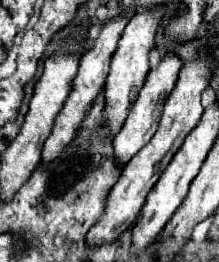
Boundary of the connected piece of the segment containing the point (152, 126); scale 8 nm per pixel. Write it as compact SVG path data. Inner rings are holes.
M168 51L162 61L158 63L158 67L150 69L150 73L146 75L146 81L138 93L138 99L134 103L134 107L130 109L130 115L128 119L124 121L120 133L114 137L114 151L116 151L116 159L118 163L126 163L134 153L138 153L146 143L148 139L154 135L156 127L158 127L158 121L160 121L160 115L162 115L162 107L164 107L164 101L166 97L170 95L174 83L176 83L176 77L178 77L178 71L182 67L182 59L174 53L174 51Z

